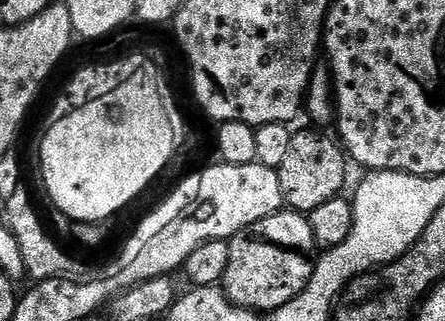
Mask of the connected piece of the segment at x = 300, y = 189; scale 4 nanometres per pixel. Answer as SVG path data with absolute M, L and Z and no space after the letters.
M303 130L292 133L289 152L279 169L279 183L283 193L284 203L296 212L310 212L321 208L321 204L329 204L329 200L340 197L344 193L343 185L347 182L347 166L349 158L342 145L334 137L318 134L315 130Z

